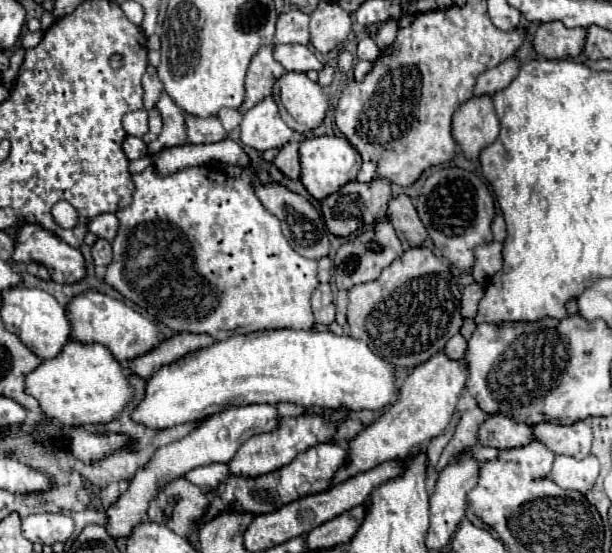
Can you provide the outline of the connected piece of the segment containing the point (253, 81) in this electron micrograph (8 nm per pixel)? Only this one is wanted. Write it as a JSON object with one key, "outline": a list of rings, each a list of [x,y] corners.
{"outline":[[[272,45],[262,47],[250,63],[250,69],[246,75],[246,99],[238,111],[246,113],[248,109],[252,109],[252,105],[258,105],[260,101],[264,101],[264,97],[272,93],[272,85],[280,75],[284,75],[284,67],[274,61]]]}

